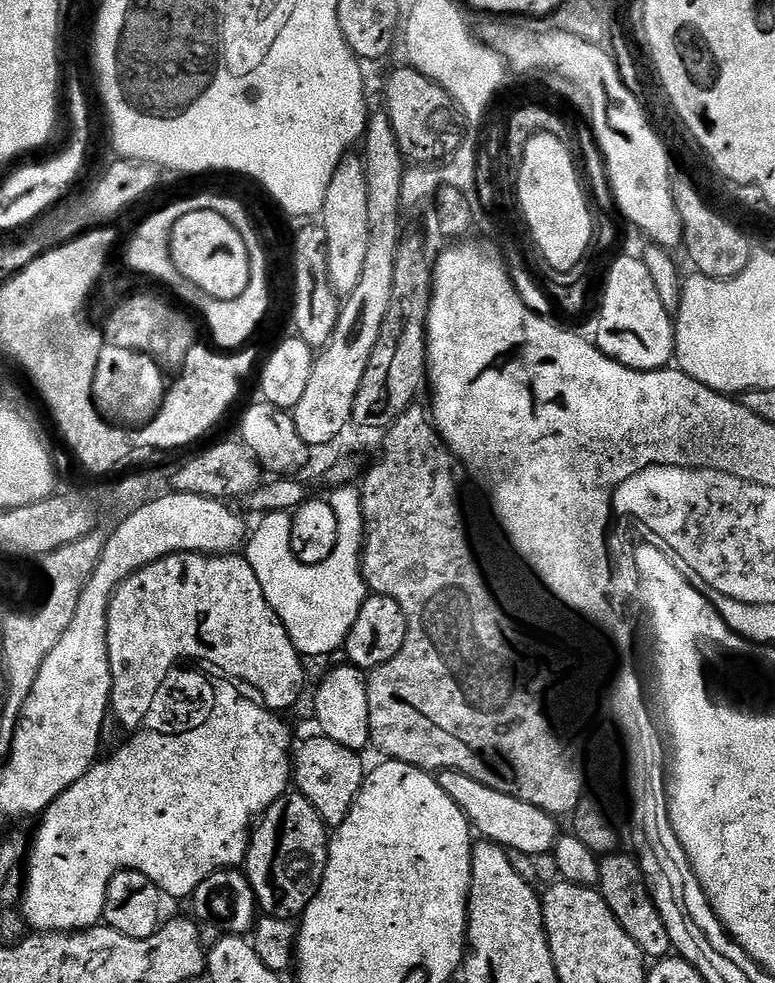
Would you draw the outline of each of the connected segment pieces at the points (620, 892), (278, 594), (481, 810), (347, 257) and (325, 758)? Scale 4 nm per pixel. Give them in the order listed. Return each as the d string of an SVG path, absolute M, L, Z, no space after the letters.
M612 852L605 855L599 866L598 891L610 906L611 912L618 918L619 924L644 954L652 960L665 959L673 949L669 934L666 933L667 921L658 914L651 891L645 877L631 855Z
M340 486L330 496L334 514L338 518L338 542L321 564L304 564L292 552L292 516L286 512L266 512L259 517L260 525L251 529L246 540L246 558L258 574L258 582L262 586L262 594L266 594L266 602L278 614L282 626L286 626L286 634L294 642L301 657L328 656L345 647L348 635L362 610L366 599L366 581L362 571L362 553L366 547L366 525L364 522L364 505L360 502L360 490L356 486Z
M449 768L439 773L438 779L442 790L454 798L454 802L463 810L464 817L477 833L480 832L485 841L499 844L505 850L522 851L533 857L544 852L551 853L556 847L558 831L556 832L557 817L549 812L538 810L538 806L530 806L530 802L522 802L510 794L502 794L482 782L469 776L463 776Z
M345 155L334 170L334 178L330 178L330 186L326 190L322 223L328 243L328 273L332 291L336 294L349 294L355 290L362 276L370 239L366 174L363 159L359 155Z
M319 738L312 745L304 744L294 752L294 784L304 797L313 804L322 817L342 818L348 807L360 793L366 775L366 767L357 753L348 748L340 748L333 740Z

